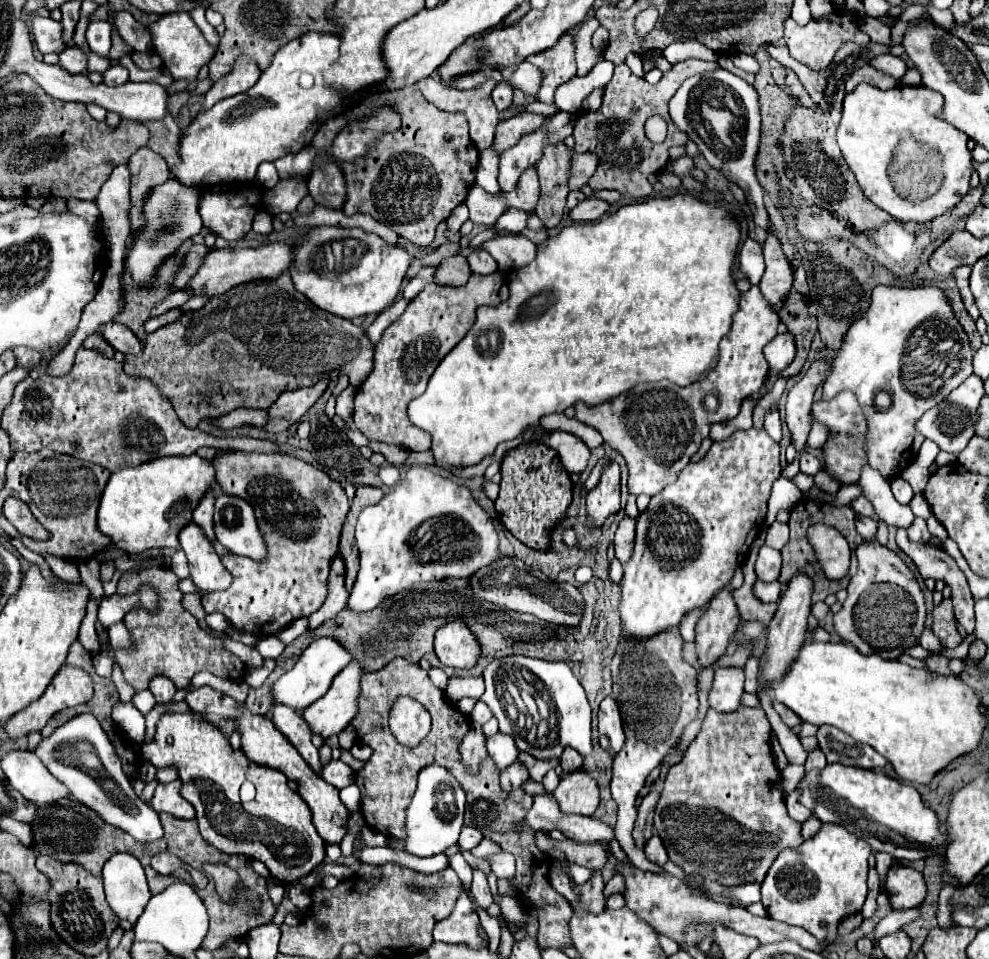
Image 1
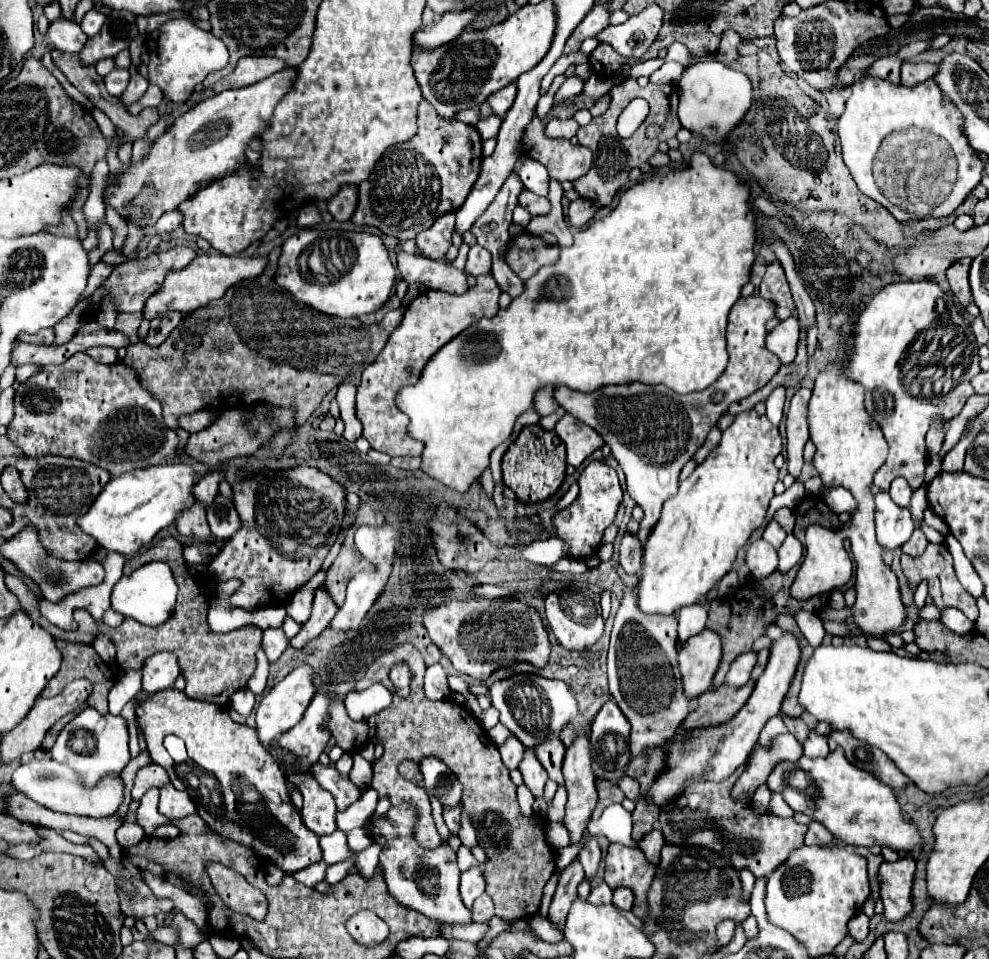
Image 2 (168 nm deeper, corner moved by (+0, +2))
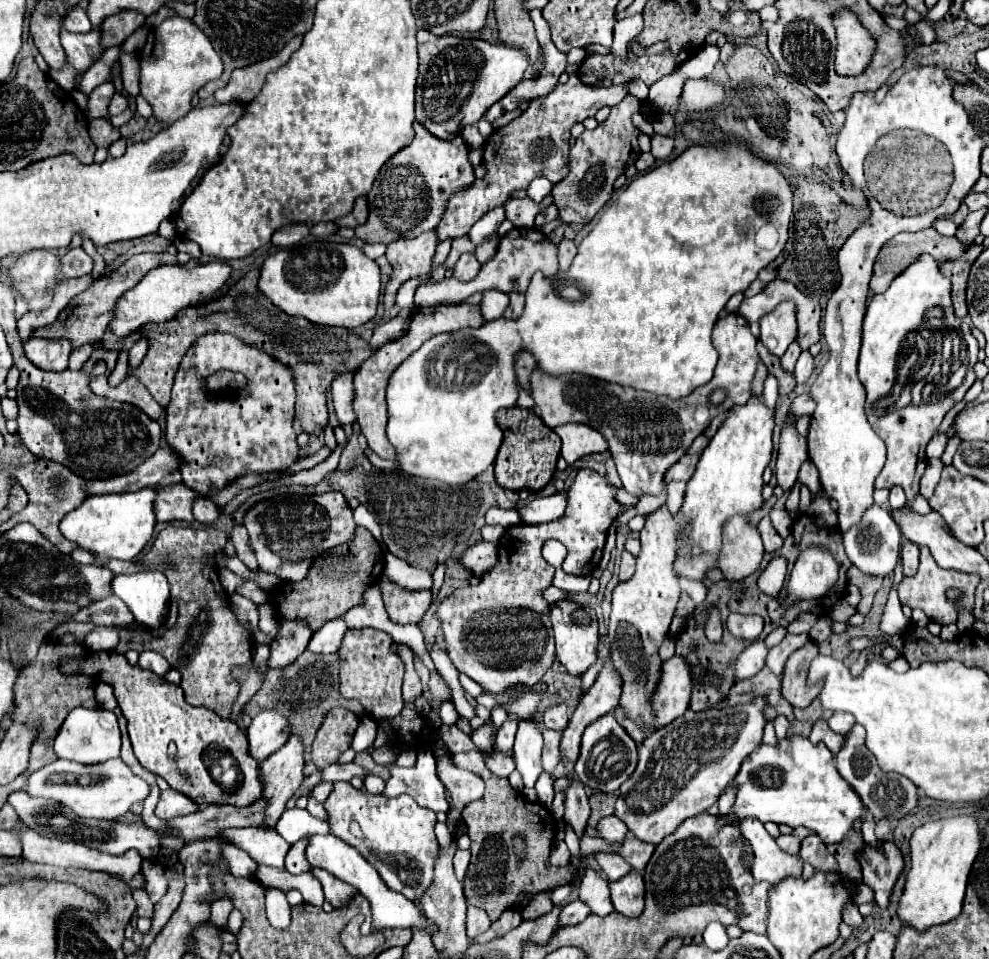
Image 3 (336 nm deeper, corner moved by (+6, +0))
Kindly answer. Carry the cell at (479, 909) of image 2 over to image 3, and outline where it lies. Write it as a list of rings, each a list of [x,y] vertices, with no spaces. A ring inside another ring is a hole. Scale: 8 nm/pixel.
[[[468,907],[468,919],[466,919],[466,933],[468,933],[468,939],[474,939],[476,935],[484,933],[486,929],[490,927],[490,917],[484,909],[478,909],[478,907]]]

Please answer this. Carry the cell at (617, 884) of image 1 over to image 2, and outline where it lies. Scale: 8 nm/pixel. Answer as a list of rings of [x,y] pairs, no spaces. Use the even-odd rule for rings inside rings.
[[[602,883],[602,885],[594,887],[594,889],[592,889],[592,893],[588,895],[588,901],[590,901],[590,903],[596,903],[596,905],[612,903],[612,889],[610,889],[606,883]]]

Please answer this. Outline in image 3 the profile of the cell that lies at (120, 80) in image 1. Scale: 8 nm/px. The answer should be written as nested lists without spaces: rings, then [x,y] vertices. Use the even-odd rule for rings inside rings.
[[[108,81],[108,83],[98,85],[98,87],[90,93],[90,97],[88,97],[90,117],[98,119],[98,117],[106,117],[106,115],[108,115],[108,103],[110,103],[114,91],[116,91],[116,89],[114,89],[114,83]]]

